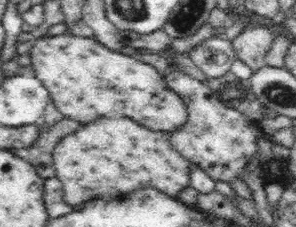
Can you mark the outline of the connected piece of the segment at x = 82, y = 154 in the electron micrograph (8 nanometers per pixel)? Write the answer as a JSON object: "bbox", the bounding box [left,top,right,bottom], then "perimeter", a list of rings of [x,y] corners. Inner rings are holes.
{"bbox":[52,117,190,206],"perimeter":[[[120,117],[100,119],[100,123],[92,123],[92,127],[80,127],[62,137],[52,149],[52,157],[55,176],[64,183],[64,199],[68,199],[70,205],[80,206],[94,195],[118,195],[142,185],[152,185],[178,197],[178,191],[190,183],[190,162],[176,148],[164,143],[168,139],[158,133],[134,123],[132,119]],[[158,151],[162,155],[140,155]]]}

